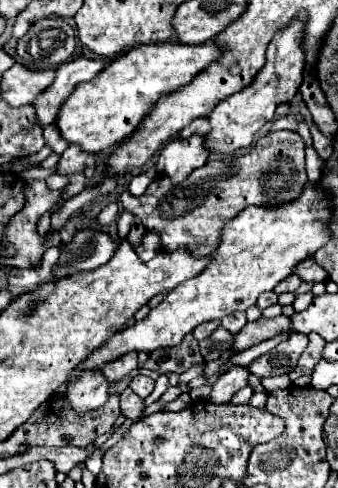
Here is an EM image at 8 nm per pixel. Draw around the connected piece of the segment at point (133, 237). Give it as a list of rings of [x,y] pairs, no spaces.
[[[134,216],[131,230],[126,237],[127,241],[129,241],[133,248],[137,247],[139,243],[141,243],[141,237],[144,232],[145,227],[143,226],[142,221],[137,216]]]

